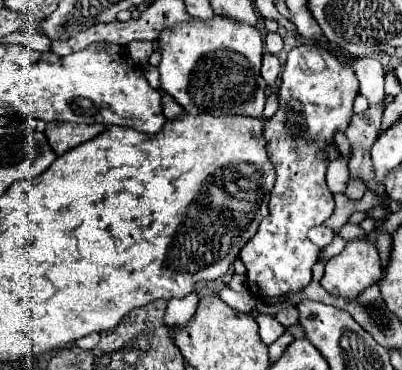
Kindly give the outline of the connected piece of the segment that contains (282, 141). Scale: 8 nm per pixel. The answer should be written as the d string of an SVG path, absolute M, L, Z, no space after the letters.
M318 44L292 48L280 76L280 108L272 120L266 120L264 128L268 158L276 168L270 214L238 254L246 266L246 284L258 300L300 292L312 280L312 266L318 262L320 248L306 238L306 232L334 212L334 200L324 180L328 166L324 162L324 146L332 142L334 132L348 128L354 114L352 104L358 94L354 70Z

